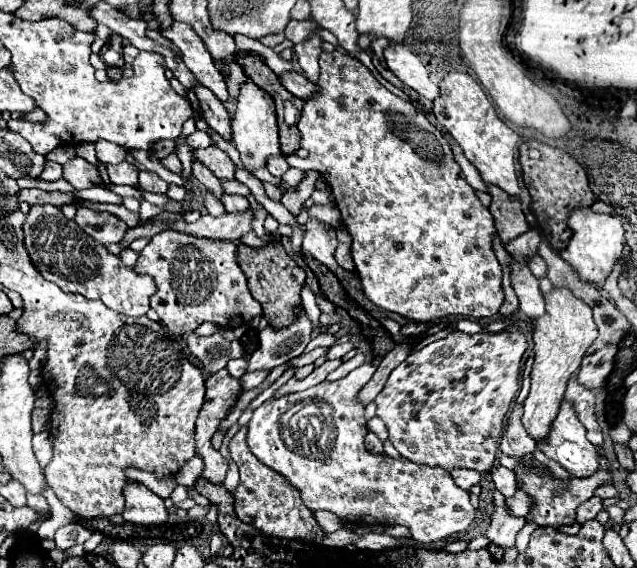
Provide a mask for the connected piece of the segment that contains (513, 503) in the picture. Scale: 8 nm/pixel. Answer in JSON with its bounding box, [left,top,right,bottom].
[506,478,532,516]

